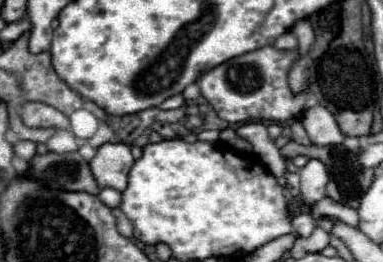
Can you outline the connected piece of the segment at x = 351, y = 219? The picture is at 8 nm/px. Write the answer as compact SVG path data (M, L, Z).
M324 197L316 203L310 205L310 213L314 219L324 219L324 215L328 215L330 219L344 219L344 223L348 225L356 225L358 223L358 213L356 209L350 209L330 197Z

